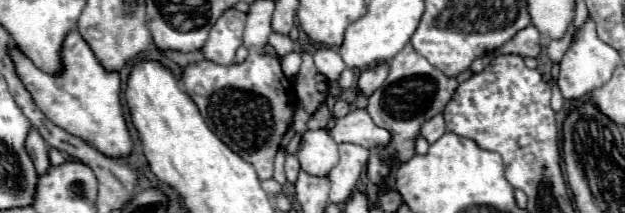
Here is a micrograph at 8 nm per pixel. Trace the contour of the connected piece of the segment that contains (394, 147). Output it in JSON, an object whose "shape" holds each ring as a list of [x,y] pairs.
{"shape":[[[407,45],[401,53],[397,53],[391,61],[389,61],[389,77],[385,79],[383,87],[377,89],[367,101],[367,111],[371,115],[371,119],[375,121],[375,125],[385,127],[393,133],[393,141],[385,147],[385,151],[373,151],[369,165],[367,165],[367,177],[373,183],[383,183],[383,179],[389,175],[389,167],[385,163],[385,157],[395,153],[397,159],[403,163],[407,159],[411,159],[415,155],[415,137],[419,127],[429,121],[433,115],[441,113],[447,105],[447,101],[453,97],[455,89],[459,87],[455,77],[447,77],[445,73],[441,73],[439,69],[435,69],[433,65],[429,65],[429,61],[425,61],[425,57],[417,55],[415,49],[411,45]]]}

